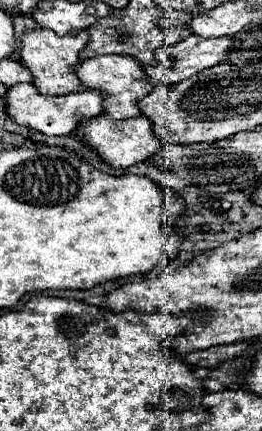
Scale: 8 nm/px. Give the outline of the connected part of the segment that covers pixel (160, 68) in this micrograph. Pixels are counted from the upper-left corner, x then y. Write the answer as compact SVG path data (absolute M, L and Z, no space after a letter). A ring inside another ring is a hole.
M189 35L187 39L175 43L175 45L165 45L161 49L155 51L157 55L157 63L155 65L143 65L143 73L145 79L151 83L165 83L165 85L173 85L173 83L181 83L183 79L201 73L207 67L213 67L217 63L223 63L227 59L227 53L231 49L233 41L231 37L217 37L217 39L201 39L199 35Z

